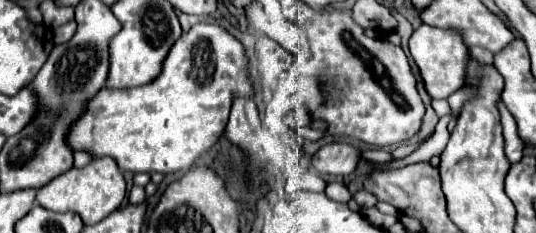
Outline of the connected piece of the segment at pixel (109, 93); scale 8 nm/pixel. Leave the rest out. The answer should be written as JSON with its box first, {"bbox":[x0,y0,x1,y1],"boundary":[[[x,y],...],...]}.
{"bbox":[68,23,256,175],"boundary":[[[198,23],[174,43],[164,61],[162,75],[158,75],[156,81],[126,91],[114,91],[104,87],[90,101],[88,111],[72,125],[68,141],[76,151],[90,151],[94,157],[104,155],[114,157],[122,171],[132,173],[160,171],[164,175],[176,171],[188,171],[200,159],[200,155],[212,149],[222,137],[230,117],[232,101],[236,97],[252,99],[254,93],[256,91],[252,79],[248,77],[248,59],[244,45],[220,25]]]}

